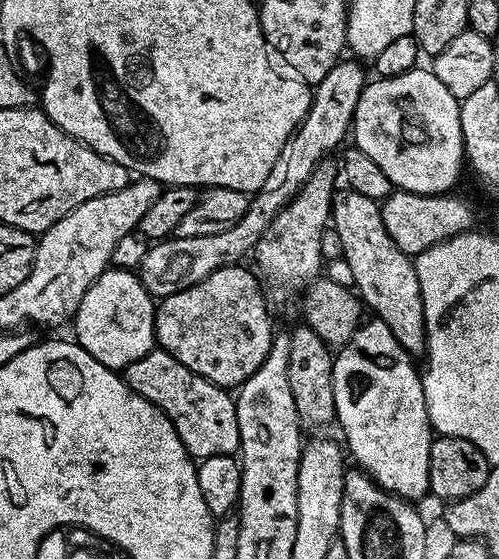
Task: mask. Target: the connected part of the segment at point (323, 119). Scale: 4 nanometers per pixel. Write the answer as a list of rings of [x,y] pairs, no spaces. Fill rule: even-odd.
[[[342,60],[323,76],[323,80],[312,91],[313,102],[309,105],[307,116],[302,120],[297,131],[287,140],[279,160],[275,160],[275,168],[271,170],[260,191],[250,201],[247,212],[231,228],[221,230],[217,234],[179,238],[170,236],[157,241],[146,249],[139,267],[139,277],[143,288],[154,300],[162,300],[173,293],[183,292],[192,285],[206,280],[217,269],[224,266],[236,266],[244,263],[245,257],[252,255],[257,249],[257,242],[267,232],[271,220],[279,216],[279,212],[296,196],[299,188],[311,176],[313,169],[326,161],[329,154],[344,138],[351,134],[355,108],[359,104],[359,96],[365,91],[367,77],[360,61]]]

